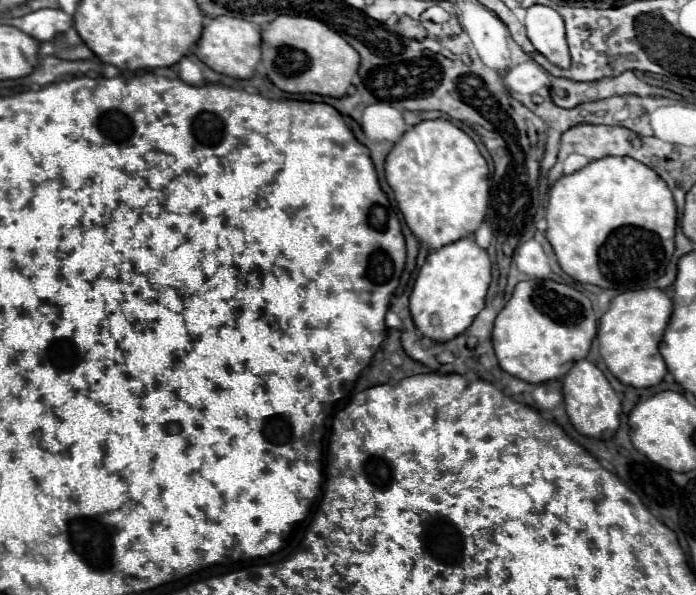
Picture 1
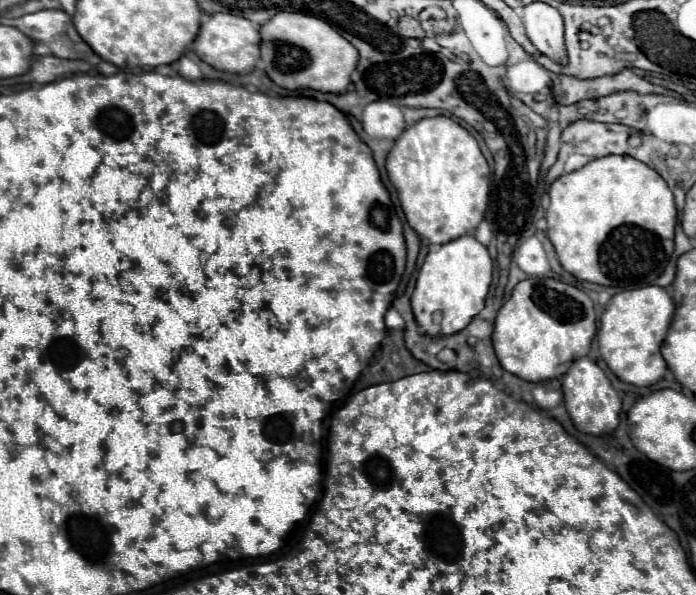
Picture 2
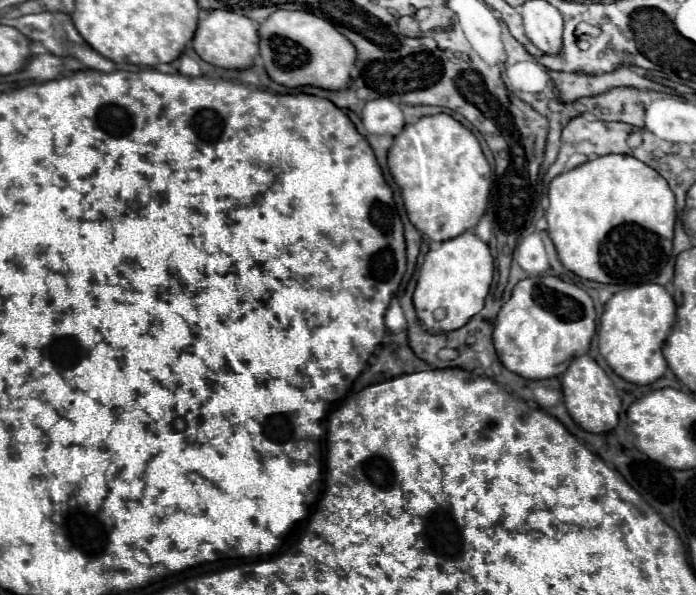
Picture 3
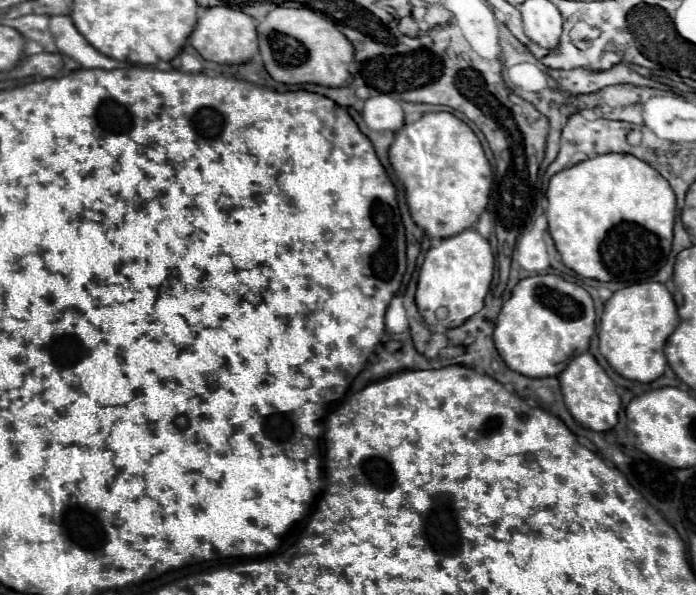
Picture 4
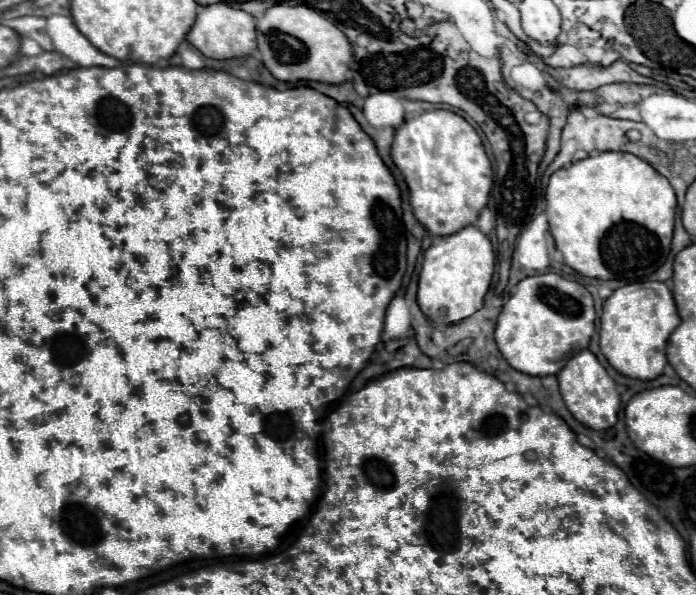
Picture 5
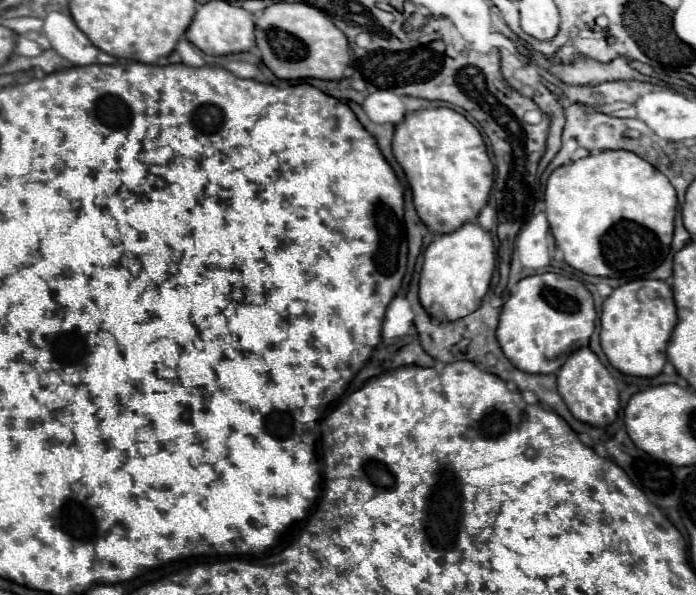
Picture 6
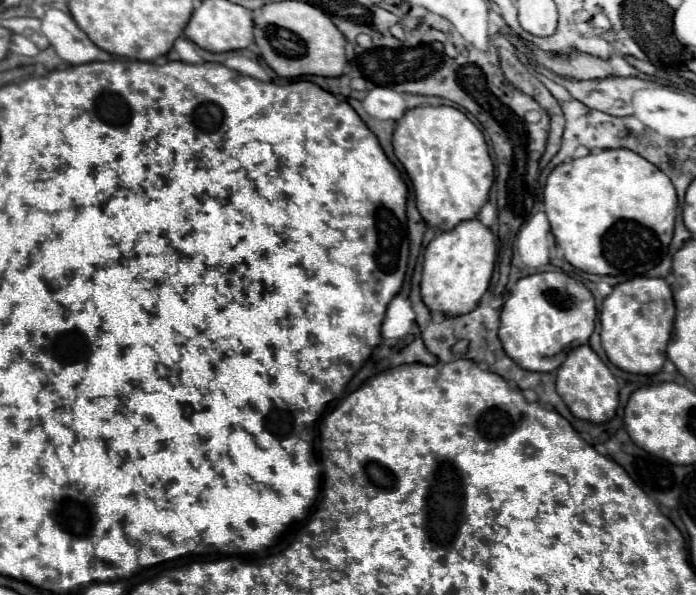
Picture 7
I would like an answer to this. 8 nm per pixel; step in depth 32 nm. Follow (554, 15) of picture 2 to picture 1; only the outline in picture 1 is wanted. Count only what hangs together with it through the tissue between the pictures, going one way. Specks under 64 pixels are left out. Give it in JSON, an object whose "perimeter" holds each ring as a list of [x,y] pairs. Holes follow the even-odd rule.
{"perimeter":[[[534,4],[526,8],[526,32],[534,48],[540,54],[544,54],[550,62],[558,64],[560,68],[570,66],[564,20],[554,8],[542,4]]]}

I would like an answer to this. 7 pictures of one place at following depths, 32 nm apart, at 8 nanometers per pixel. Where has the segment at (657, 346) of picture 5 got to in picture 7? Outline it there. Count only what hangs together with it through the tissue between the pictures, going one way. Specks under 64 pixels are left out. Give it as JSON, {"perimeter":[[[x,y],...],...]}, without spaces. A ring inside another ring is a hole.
{"perimeter":[[[636,276],[616,284],[612,294],[606,296],[606,300],[602,302],[602,314],[600,314],[600,324],[602,324],[600,338],[610,362],[632,374],[656,374],[658,370],[662,370],[662,364],[666,362],[666,344],[670,340],[674,324],[674,312],[676,310],[674,310],[672,290],[664,278]]]}

